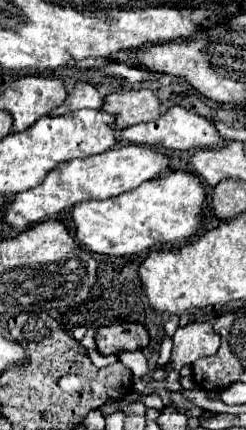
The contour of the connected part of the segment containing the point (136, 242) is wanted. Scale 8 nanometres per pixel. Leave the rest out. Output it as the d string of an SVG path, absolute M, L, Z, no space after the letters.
M169 172L167 176L159 176L157 180L147 180L131 192L111 196L105 200L83 200L71 208L71 218L75 224L75 238L97 254L107 256L131 256L139 252L148 251L159 244L183 244L189 236L195 236L201 220L203 220L203 206L205 206L205 192L203 184L197 176L189 172Z

